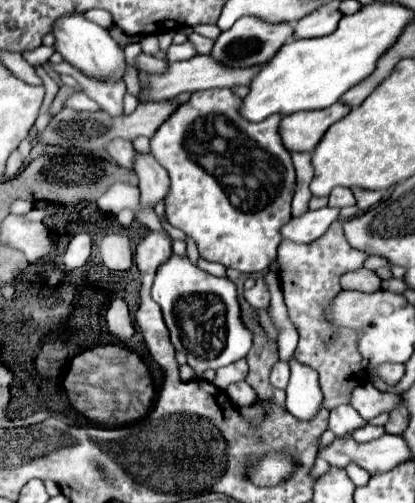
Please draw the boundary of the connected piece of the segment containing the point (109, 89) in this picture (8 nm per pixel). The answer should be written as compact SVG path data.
M53 64L51 66L59 74L69 74L71 78L77 80L77 84L83 88L83 92L93 98L101 110L109 112L111 116L121 116L123 114L123 94L125 94L125 84L121 80L89 80L89 76L77 72L71 64Z

